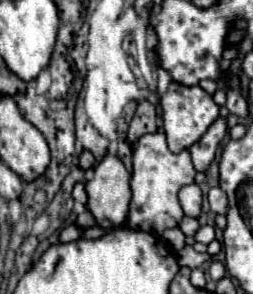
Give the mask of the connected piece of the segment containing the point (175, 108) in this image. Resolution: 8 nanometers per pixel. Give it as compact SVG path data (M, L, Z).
M171 83L167 93L161 97L161 109L163 109L163 121L165 121L163 129L167 135L167 145L173 153L179 153L191 147L195 141L199 141L201 135L207 131L207 127L219 117L219 105L199 85L187 87L181 83Z

